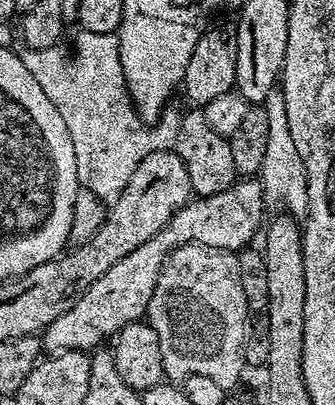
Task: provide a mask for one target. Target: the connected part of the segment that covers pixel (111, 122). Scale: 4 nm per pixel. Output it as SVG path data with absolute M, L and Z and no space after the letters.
M76 30L71 55L63 45L46 47L40 51L22 52L25 69L37 77L37 85L45 89L45 97L53 101L73 141L73 157L77 161L80 188L95 194L104 205L121 197L133 169L149 157L149 153L162 151L177 137L180 112L168 110L164 125L148 125L135 112L135 104L127 91L125 73L121 69L118 34L89 33Z

